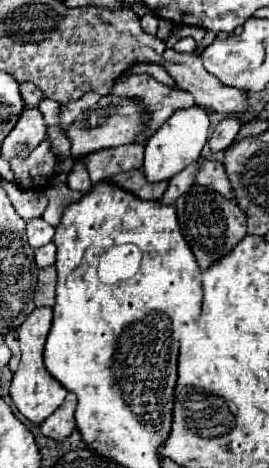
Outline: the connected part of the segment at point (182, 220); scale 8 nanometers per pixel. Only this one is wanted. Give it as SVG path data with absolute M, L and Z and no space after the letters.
M193 185L189 189L189 193L185 193L183 197L177 199L175 207L177 207L181 233L183 233L185 241L189 243L201 269L209 269L223 255L231 253L231 249L247 235L243 211L233 201L223 199L219 193L215 193L207 187Z

